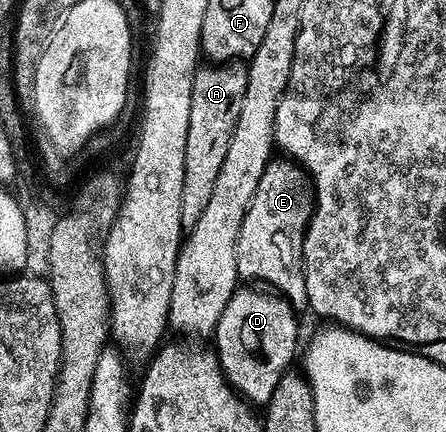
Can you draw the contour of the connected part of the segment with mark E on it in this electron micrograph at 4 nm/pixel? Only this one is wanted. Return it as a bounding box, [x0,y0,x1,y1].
[236,157,316,308]

